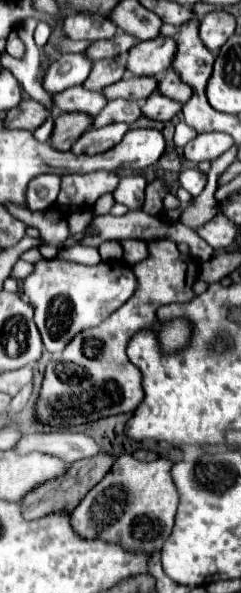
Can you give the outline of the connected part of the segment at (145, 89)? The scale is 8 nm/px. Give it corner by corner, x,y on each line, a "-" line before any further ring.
126,75
124,79
120,79
118,83
112,83
104,89
108,99
114,97
126,97
126,99
136,99
136,101
144,101
148,99
154,91
158,89
158,79
156,77
136,77
136,75

